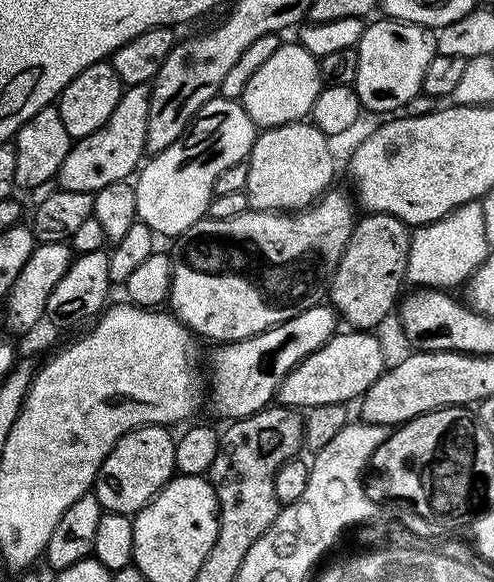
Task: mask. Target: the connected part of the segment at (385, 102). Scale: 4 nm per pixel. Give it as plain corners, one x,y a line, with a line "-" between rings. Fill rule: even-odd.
371,20
357,43
358,66
353,86
365,112
394,115
405,110
409,102
422,93
424,71
428,71
428,63
432,63
438,51
438,38
435,30
424,25
381,20

